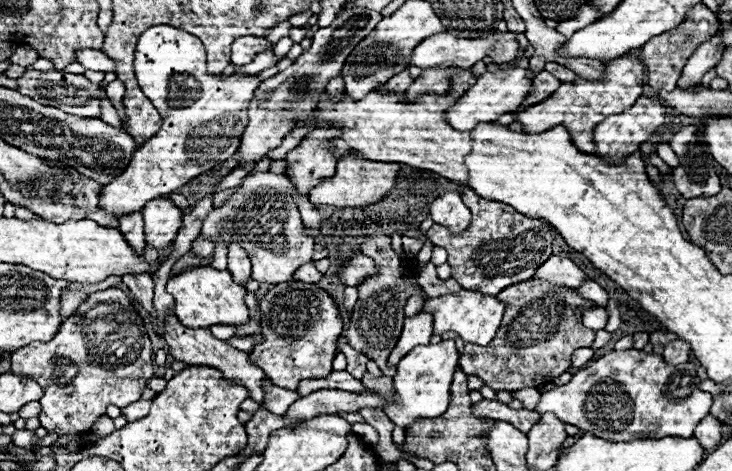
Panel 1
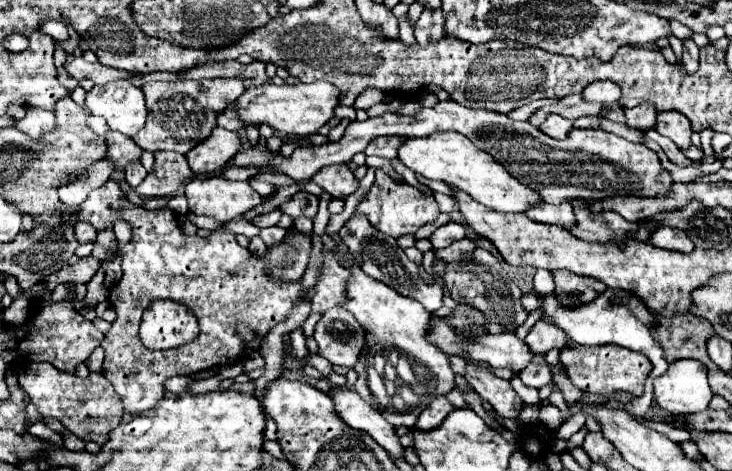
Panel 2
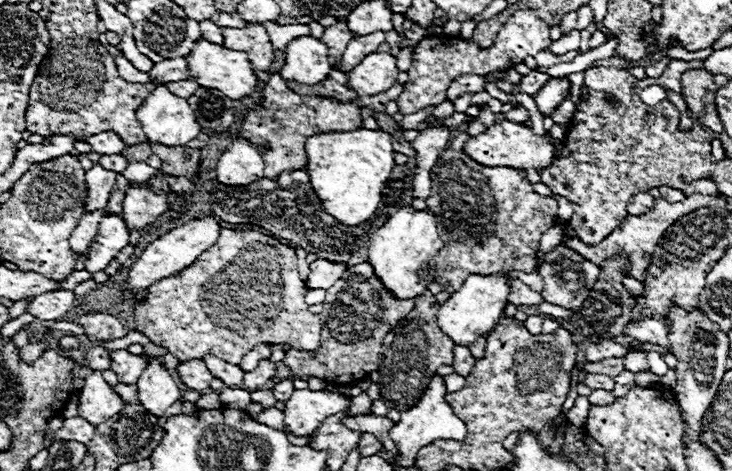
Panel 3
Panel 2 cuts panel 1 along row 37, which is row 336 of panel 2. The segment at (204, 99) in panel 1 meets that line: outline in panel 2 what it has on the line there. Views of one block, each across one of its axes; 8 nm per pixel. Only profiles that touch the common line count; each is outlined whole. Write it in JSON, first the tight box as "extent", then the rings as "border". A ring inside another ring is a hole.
{"extent":[140,300,198,350],"border":[[[158,300],[142,316],[140,338],[150,350],[166,350],[198,336],[196,316],[178,302]]]}

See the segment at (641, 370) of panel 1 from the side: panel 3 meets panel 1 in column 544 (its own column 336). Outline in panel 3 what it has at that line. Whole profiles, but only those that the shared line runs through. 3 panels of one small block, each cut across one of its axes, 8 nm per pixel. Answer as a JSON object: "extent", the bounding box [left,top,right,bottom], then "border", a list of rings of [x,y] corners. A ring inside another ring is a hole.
{"extent":[284,390,350,436],"border":[[[296,390],[292,398],[286,402],[284,408],[284,422],[296,436],[308,436],[312,434],[324,418],[346,412],[350,406],[350,396],[340,392],[328,392],[328,390]]]}

